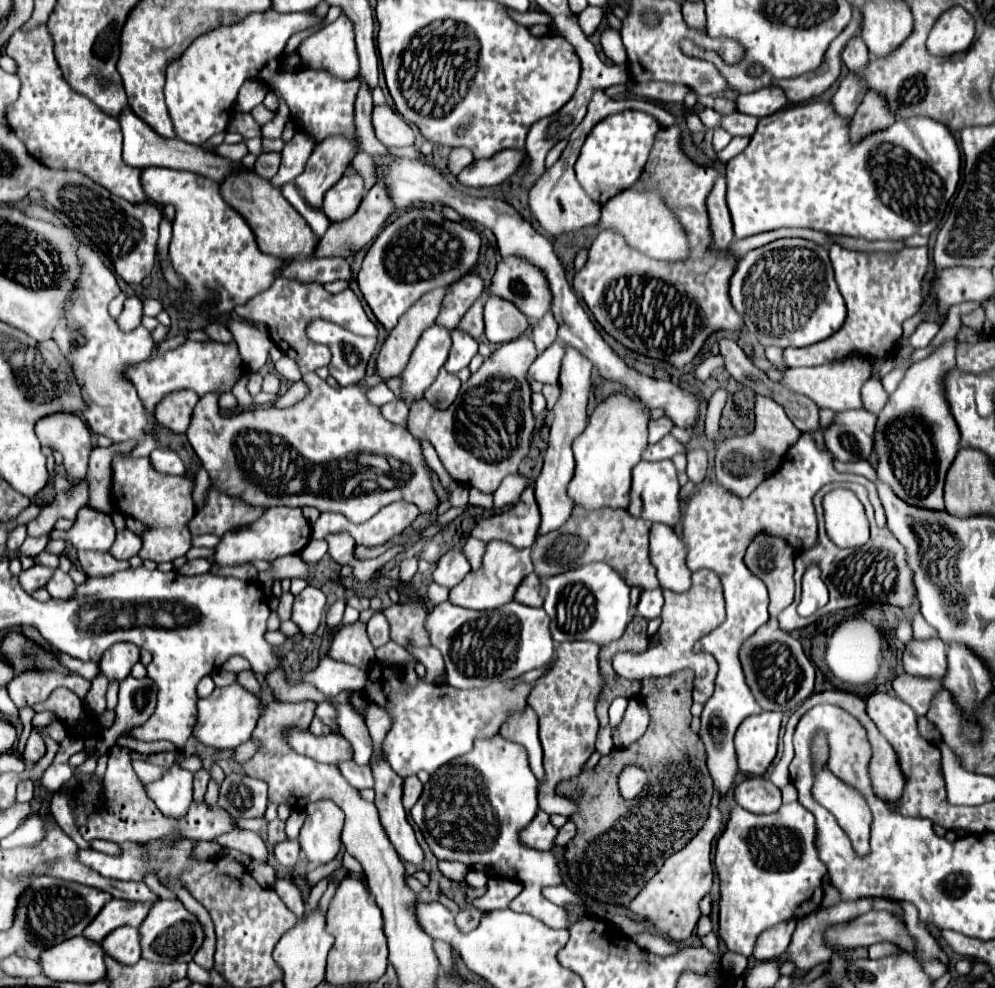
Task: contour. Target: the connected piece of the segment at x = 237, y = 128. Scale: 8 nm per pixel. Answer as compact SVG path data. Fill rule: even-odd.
M233 114L227 130L229 132L239 132L243 138L261 136L261 126L251 118L251 114Z

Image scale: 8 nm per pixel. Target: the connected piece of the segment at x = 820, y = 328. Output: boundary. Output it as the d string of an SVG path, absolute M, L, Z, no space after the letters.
M781 238L767 246L747 252L735 268L729 286L729 296L735 310L743 316L747 332L763 346L767 344L779 348L811 346L815 342L829 338L845 322L845 302L833 278L829 252L827 248L803 238Z

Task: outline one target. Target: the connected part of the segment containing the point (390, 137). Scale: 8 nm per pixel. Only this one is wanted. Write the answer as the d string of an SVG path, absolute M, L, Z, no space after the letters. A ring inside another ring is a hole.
M375 106L373 108L373 128L375 136L385 146L415 146L415 132L413 128L389 106Z

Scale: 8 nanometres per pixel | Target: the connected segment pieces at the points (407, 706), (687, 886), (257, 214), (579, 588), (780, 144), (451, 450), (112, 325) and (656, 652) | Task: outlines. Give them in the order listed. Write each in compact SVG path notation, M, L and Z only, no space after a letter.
M399 666L391 670L393 680L389 680L389 686L365 686L363 694L391 716L391 730L383 740L383 754L401 778L415 776L419 770L433 774L449 760L473 750L473 740L497 736L511 712L523 712L527 708L527 696L533 690L533 684L523 680L513 682L513 688L497 682L485 688L457 690L449 684L429 684L423 680L417 686L409 686Z
M711 804L709 818L705 820L697 836L683 850L675 852L663 862L659 872L633 898L629 908L639 916L649 918L659 932L669 934L673 940L679 942L679 940L689 938L701 916L699 902L703 896L709 894L711 884L713 884L713 866L711 866L709 856L711 856L713 838L719 834L721 834L721 810L715 804Z
M253 170L251 172L237 172L229 176L221 184L221 196L229 206L233 206L241 216L247 220L251 230L255 232L257 244L261 252L271 254L283 262L293 262L299 256L313 258L315 248L319 244L319 236L311 230L305 218L283 198L281 190L275 188L269 180L263 180Z
M589 562L581 568L551 576L545 580L545 602L543 602L543 610L549 614L551 618L551 636L555 642L571 642L571 640L593 640L599 646L613 642L617 638L623 636L627 624L631 622L631 600L629 600L629 586L625 584L625 580L605 562Z
M823 100L819 104L791 104L775 114L759 120L759 126L757 126L755 134L751 136L749 146L727 162L727 202L729 202L729 212L733 218L733 230L735 230L737 240L759 234L759 232L777 230L783 226L823 230L831 236L853 236L853 238L865 238L865 240L897 240L897 242L903 238L915 236L915 234L929 236L933 230L937 230L937 226L941 224L941 220L945 216L947 202L955 194L955 188L959 184L959 168L961 168L961 152L959 152L955 138L947 130L947 126L933 118L927 118L927 116L913 116L913 118L905 118L905 120L895 120L893 126L889 126L881 132L871 132L869 136L863 136L859 142L853 142L849 136L849 124L851 124L851 118L837 116L833 104L827 100Z
M523 334L511 342L505 342L501 348L497 348L481 364L481 368L475 374L471 374L471 378L461 386L457 400L447 410L439 410L431 406L425 398L411 404L407 430L415 438L427 438L435 446L439 460L443 462L445 470L451 474L453 480L473 486L485 494L493 494L505 476L517 472L521 460L529 452L531 434L535 428L535 414L531 410L531 386L527 380L527 370L537 358L537 354L539 352L533 344L533 338Z
M89 246L81 250L83 274L77 290L73 292L73 300L67 304L65 322L55 328L53 340L59 344L61 352L77 372L77 380L81 384L81 394L89 404L85 412L85 422L97 434L103 434L117 442L137 440L137 446L129 452L133 456L149 456L155 448L159 448L157 440L157 418L155 412L147 412L143 402L139 400L133 384L125 380L123 370L127 362L143 362L151 356L155 346L153 336L143 326L137 326L131 332L123 332L117 320L109 314L109 300L113 300L121 288L117 284L115 274L103 264L103 260Z
M697 570L693 572L693 584L687 592L669 592L663 588L665 606L663 606L663 622L657 634L651 638L645 652L619 652L613 656L613 670L617 676L627 680L645 680L645 678L663 678L665 676L665 658L679 658L679 668L689 668L695 672L695 692L693 700L705 704L713 694L713 682L717 674L717 662L711 654L695 654L693 646L699 638L703 638L709 630L715 630L725 620L725 598L721 580L713 570Z

